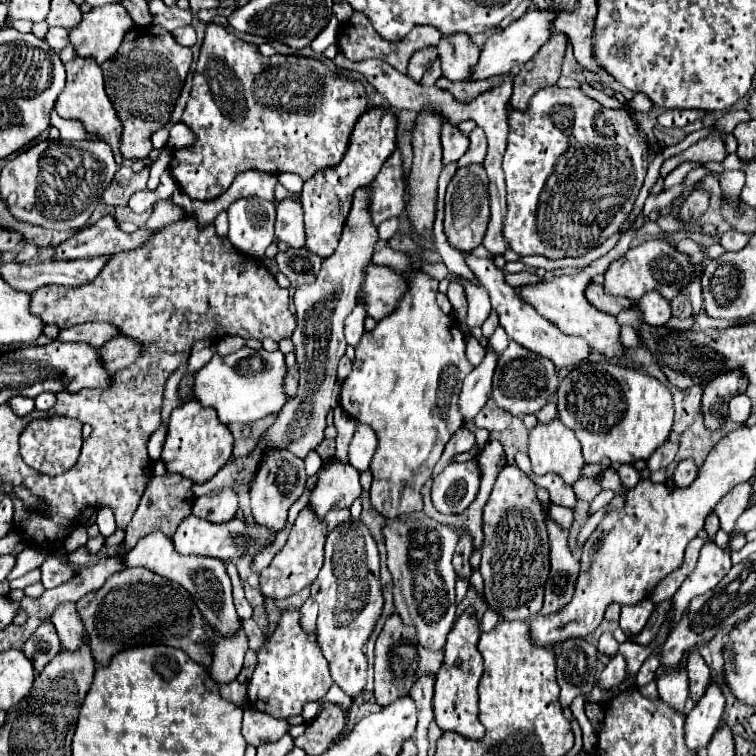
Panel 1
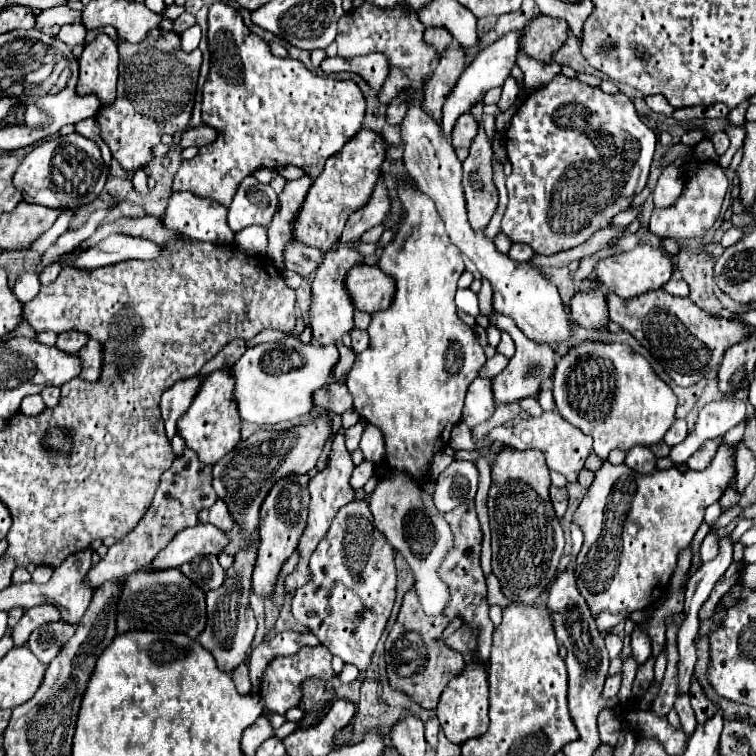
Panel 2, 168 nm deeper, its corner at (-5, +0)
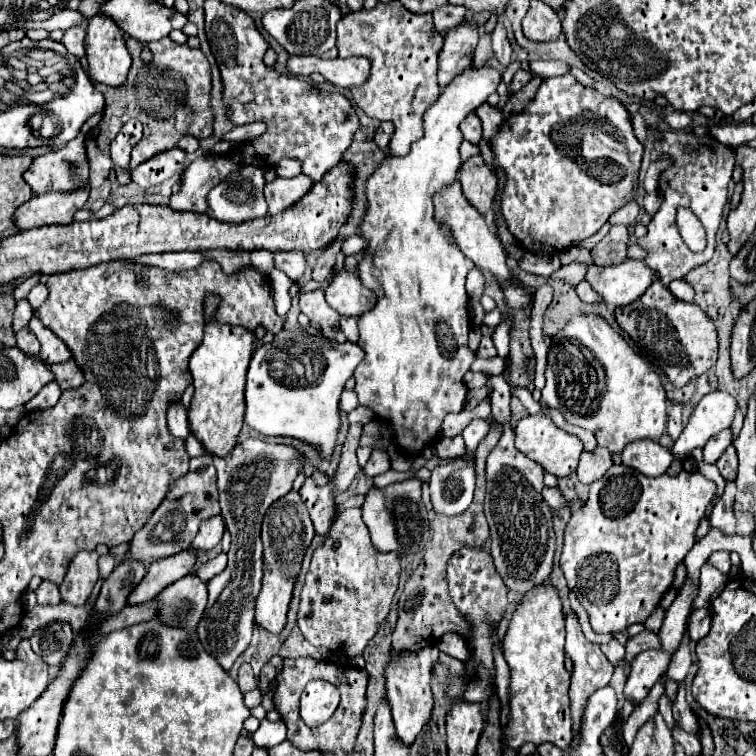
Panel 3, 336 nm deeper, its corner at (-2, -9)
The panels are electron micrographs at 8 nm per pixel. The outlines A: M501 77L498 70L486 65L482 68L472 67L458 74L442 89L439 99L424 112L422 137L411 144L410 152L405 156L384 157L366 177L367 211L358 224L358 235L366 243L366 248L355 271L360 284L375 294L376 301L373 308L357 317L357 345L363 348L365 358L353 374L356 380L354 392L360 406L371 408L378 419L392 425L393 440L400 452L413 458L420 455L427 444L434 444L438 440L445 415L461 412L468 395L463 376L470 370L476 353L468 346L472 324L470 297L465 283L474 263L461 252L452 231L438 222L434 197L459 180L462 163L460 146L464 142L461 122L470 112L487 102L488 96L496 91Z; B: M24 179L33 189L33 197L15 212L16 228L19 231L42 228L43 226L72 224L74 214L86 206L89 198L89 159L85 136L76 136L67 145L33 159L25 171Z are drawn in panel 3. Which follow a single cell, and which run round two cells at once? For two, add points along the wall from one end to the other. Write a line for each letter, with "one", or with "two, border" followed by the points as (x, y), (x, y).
A: one
B: two, border (89, 185), (85, 184), (82, 187), (72, 188), (69, 191), (51, 190), (34, 195)

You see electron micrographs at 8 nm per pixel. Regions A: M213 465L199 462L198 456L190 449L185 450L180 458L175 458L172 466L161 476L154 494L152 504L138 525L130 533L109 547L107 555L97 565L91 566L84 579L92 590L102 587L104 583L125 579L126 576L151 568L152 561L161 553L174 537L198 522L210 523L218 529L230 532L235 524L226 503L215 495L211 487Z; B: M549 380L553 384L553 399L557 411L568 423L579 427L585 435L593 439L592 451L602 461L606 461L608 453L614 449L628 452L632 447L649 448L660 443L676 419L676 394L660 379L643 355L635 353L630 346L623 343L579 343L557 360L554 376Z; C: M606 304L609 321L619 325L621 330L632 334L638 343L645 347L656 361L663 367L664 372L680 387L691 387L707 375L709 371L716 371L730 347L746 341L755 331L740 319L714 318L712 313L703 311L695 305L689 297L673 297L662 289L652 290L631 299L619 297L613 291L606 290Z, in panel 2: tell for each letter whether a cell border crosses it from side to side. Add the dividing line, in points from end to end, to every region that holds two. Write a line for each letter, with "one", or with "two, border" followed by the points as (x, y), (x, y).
A: two, border (219, 498), (198, 513), (197, 519), (199, 521)
B: one
C: one

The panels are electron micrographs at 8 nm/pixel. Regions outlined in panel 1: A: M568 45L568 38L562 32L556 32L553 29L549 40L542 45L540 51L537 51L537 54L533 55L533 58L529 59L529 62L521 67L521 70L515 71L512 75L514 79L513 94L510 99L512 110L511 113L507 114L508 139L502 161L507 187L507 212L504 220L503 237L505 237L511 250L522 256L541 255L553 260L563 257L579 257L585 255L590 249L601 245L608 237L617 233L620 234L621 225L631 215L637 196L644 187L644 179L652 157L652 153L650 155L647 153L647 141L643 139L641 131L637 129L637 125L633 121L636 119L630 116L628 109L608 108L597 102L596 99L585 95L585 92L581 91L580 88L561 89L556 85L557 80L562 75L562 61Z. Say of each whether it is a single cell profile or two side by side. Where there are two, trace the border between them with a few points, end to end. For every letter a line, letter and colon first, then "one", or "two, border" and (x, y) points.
A: two, border (555, 85), (543, 86), (528, 101), (524, 110), (512, 110)

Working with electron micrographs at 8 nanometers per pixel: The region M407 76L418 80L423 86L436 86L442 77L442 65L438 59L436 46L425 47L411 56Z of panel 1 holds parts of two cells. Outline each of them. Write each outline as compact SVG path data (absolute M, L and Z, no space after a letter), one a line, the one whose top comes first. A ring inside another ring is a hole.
M436 46L425 47L411 56L407 76L414 80L421 80L421 76L429 69L429 66L438 59Z
M436 59L429 69L425 71L425 74L421 76L421 80L418 83L423 86L432 87L436 86L438 79L442 77L442 65L439 59Z

